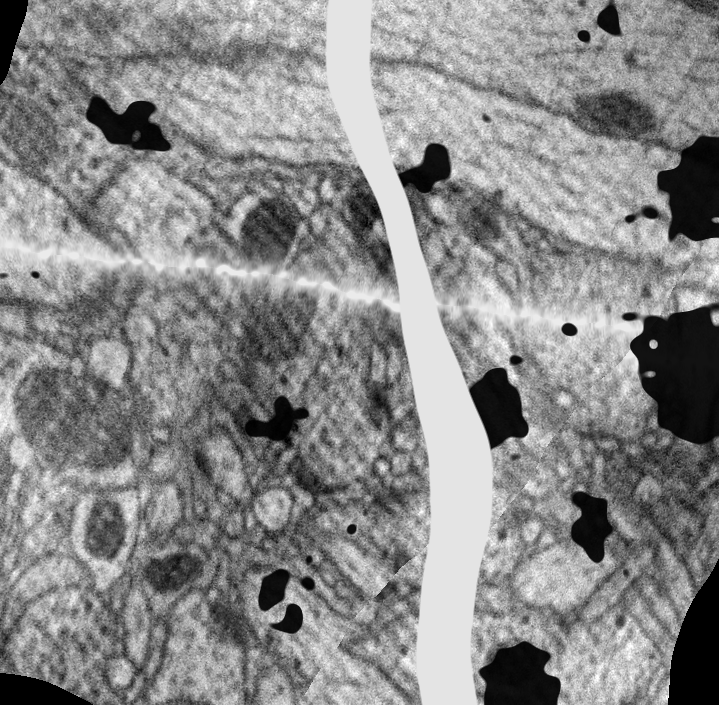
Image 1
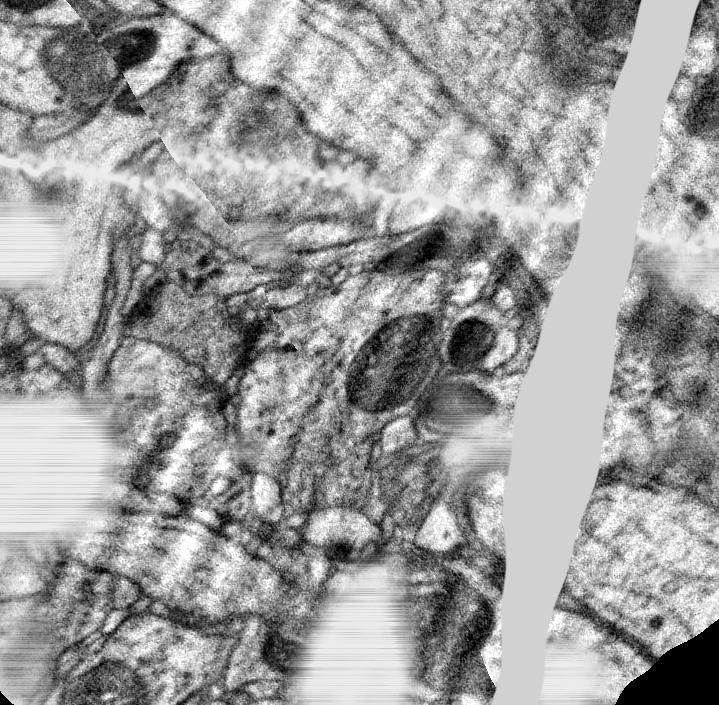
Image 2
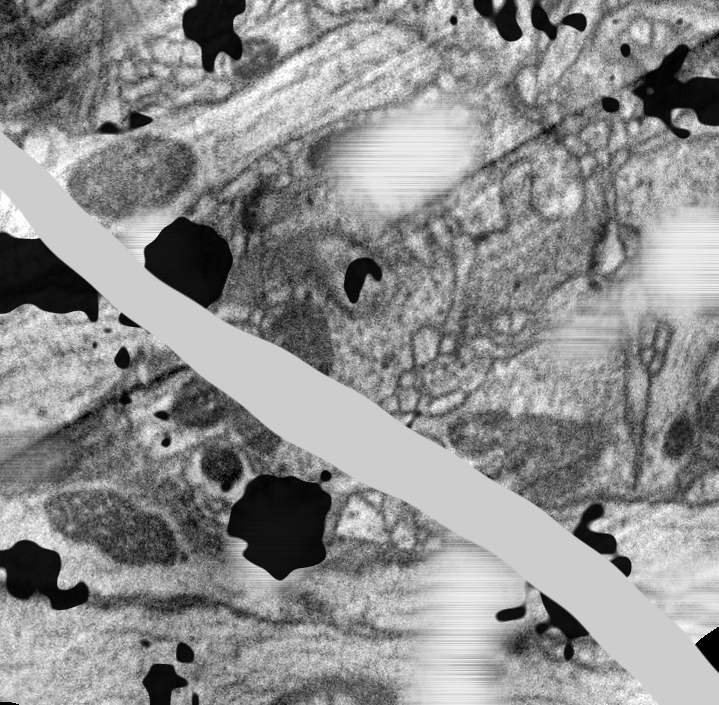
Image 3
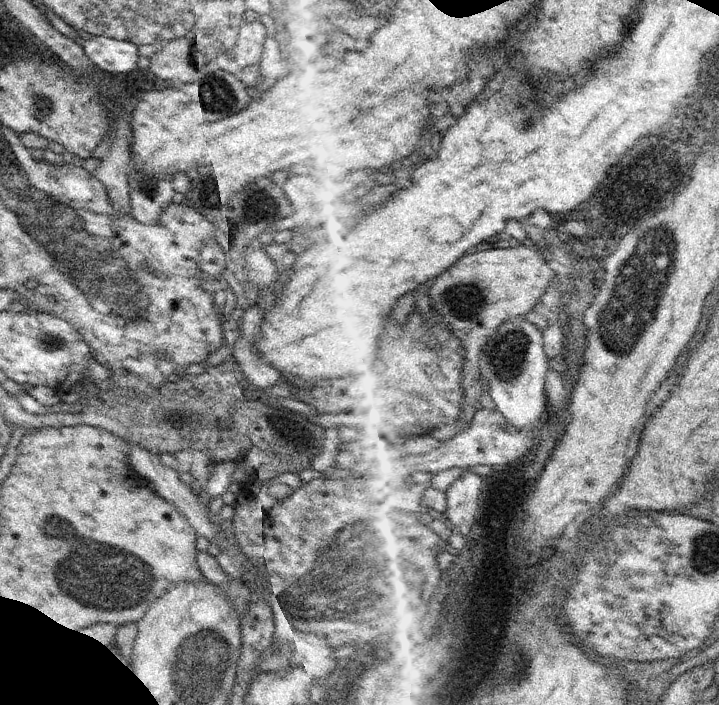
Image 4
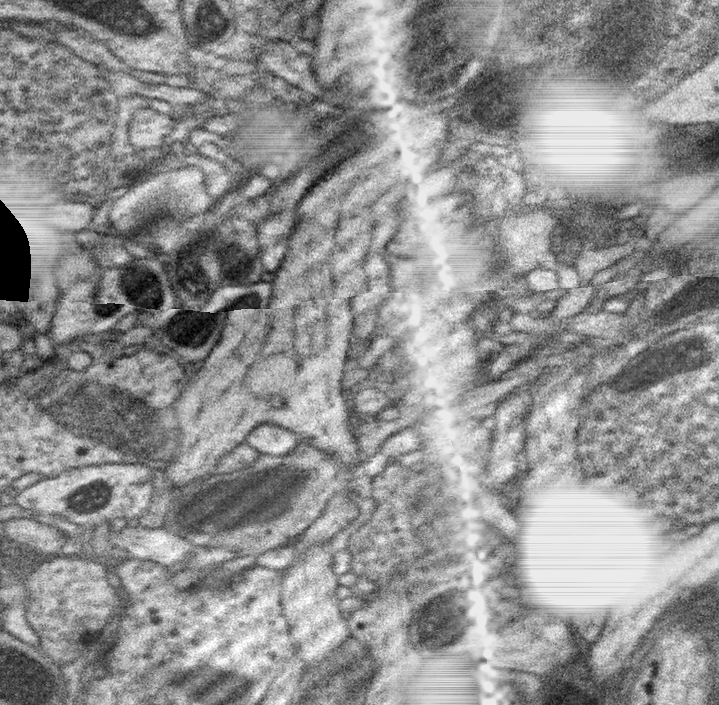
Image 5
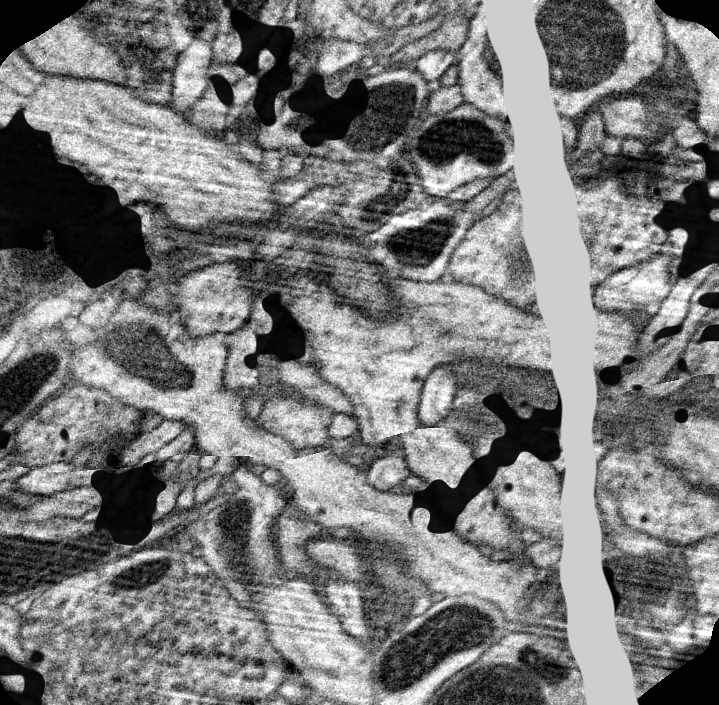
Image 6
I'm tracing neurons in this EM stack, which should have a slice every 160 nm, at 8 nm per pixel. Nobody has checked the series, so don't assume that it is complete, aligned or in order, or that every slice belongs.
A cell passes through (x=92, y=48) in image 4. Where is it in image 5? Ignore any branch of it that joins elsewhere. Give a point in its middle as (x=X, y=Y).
(x=69, y=217)

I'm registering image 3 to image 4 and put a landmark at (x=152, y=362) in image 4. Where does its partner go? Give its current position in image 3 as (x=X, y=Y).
(x=527, y=194)

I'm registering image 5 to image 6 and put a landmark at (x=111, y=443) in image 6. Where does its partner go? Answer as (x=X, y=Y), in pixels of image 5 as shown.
(x=592, y=270)

